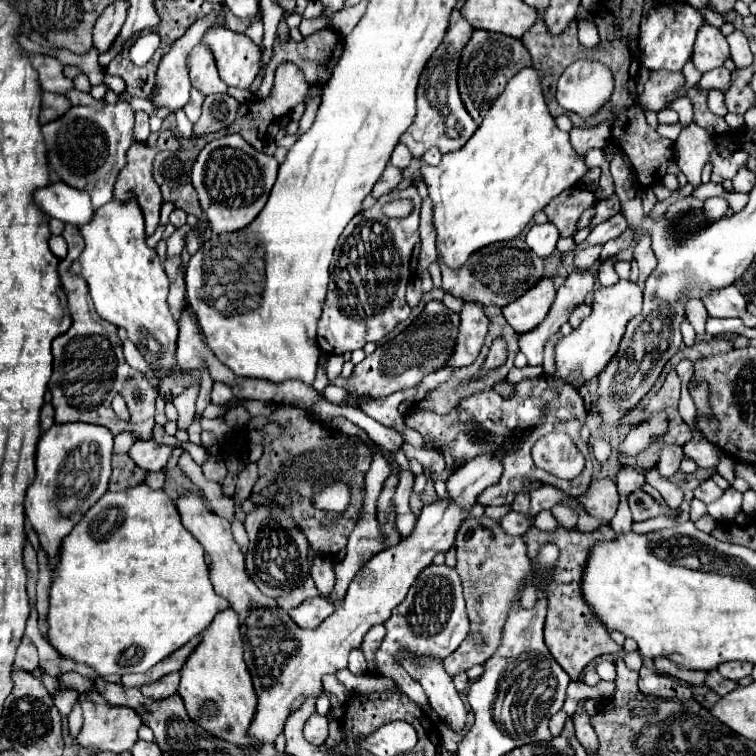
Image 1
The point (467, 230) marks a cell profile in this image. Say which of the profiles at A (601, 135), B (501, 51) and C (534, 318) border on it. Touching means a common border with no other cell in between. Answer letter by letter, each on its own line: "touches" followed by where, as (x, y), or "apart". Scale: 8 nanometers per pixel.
A: touches (572, 147)
B: touches (502, 92)
C: apart

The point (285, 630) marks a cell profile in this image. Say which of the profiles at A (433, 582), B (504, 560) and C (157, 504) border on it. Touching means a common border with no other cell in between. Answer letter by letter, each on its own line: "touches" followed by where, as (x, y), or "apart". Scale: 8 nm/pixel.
A: touches (408, 591)
B: touches (458, 530)
C: touches (205, 554)

